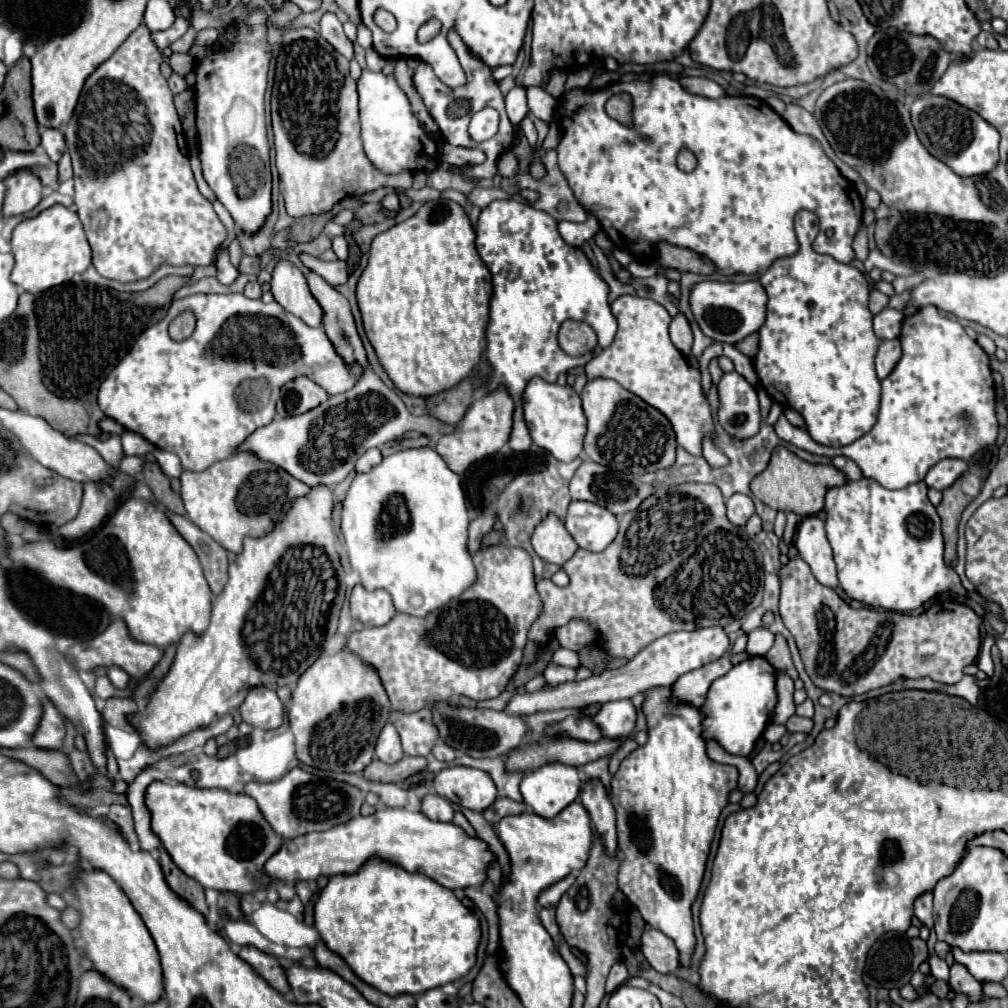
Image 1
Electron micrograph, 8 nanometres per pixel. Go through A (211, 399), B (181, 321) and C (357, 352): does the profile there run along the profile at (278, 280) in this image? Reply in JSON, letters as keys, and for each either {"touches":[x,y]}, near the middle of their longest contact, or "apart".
{"A":{"touches":[296,315]},"B":"apart","C":{"touches":[315,299]}}

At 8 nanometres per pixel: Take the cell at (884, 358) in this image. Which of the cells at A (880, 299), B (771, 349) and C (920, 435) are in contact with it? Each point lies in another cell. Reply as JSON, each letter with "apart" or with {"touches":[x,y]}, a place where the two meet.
{"A":"apart","B":{"touches":[874,362]},"C":{"touches":[897,360]}}

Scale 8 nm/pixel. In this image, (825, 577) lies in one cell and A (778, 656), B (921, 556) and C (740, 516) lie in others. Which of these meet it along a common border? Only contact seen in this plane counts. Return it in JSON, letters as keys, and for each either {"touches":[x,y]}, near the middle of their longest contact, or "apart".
{"A":"apart","B":{"touches":[832,554]},"C":"apart"}

